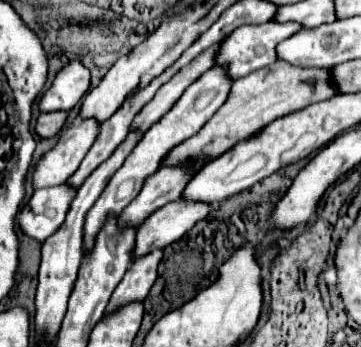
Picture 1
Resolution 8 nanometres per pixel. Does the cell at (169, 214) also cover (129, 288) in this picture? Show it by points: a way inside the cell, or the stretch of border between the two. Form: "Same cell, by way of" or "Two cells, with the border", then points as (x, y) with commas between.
Two cells, with the border (135, 260), (137, 258), (149, 255), (150, 253), (157, 251), (158, 249), (163, 250)

